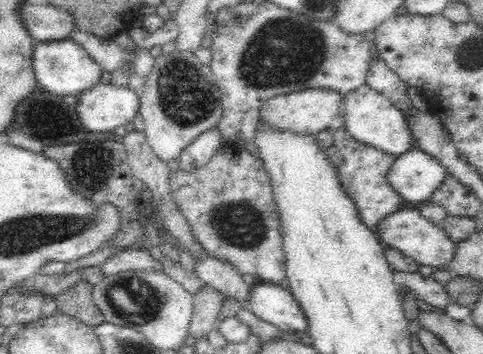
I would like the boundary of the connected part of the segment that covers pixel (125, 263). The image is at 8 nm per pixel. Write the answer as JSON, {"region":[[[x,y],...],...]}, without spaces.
{"region":[[[145,248],[125,249],[108,258],[100,266],[105,276],[119,274],[123,271],[149,271],[162,272],[165,269],[164,262],[158,260]]]}

